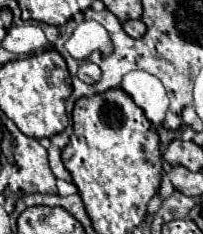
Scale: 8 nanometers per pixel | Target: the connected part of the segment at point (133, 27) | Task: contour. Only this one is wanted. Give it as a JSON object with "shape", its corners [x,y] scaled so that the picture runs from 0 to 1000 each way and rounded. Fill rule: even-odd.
{"shape":[[[680,81],[680,90],[611,90],[601,98],[611,132],[640,150],[640,158],[700,158],[709,132],[719,132],[719,107]]]}

